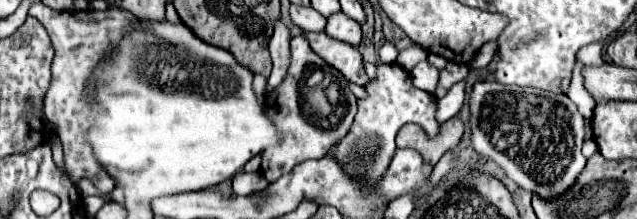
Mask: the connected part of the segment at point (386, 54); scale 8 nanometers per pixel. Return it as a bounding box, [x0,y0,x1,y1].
[379,42,397,64]

